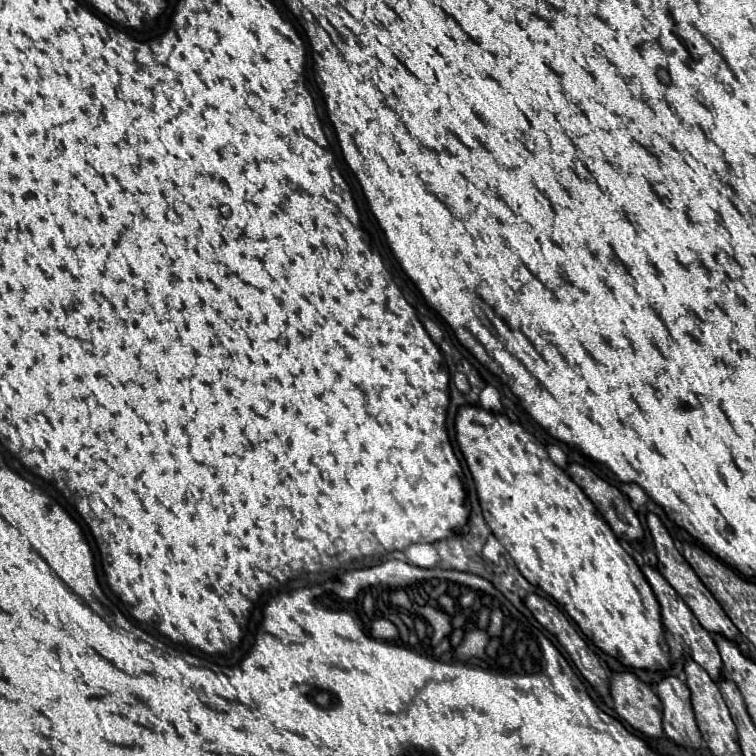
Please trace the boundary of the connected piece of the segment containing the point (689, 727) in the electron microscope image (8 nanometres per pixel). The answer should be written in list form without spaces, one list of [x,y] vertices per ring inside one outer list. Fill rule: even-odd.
[[[667,675],[657,683],[657,693],[663,705],[663,729],[665,733],[687,747],[699,747],[701,735],[693,717],[689,689],[677,677]]]

